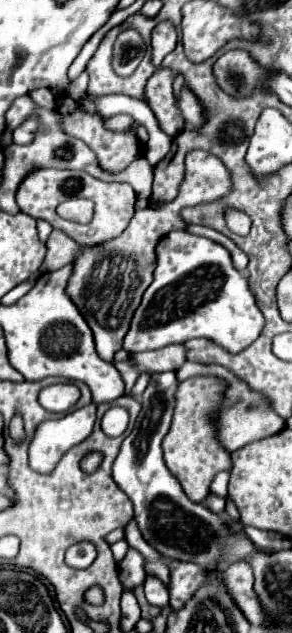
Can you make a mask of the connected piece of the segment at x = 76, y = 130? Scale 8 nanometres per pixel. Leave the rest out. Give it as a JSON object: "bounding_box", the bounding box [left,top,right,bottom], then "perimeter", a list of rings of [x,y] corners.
{"bounding_box":[57,96,141,172],"perimeter":[[[63,96],[57,100],[57,112],[63,114],[63,130],[69,134],[69,136],[77,136],[79,140],[83,140],[87,146],[93,148],[93,152],[97,154],[101,166],[105,170],[111,170],[111,172],[119,172],[123,170],[125,166],[129,166],[129,162],[133,162],[133,158],[141,156],[141,146],[137,142],[137,136],[133,132],[127,132],[127,134],[121,134],[121,132],[109,132],[103,122],[95,116],[95,114],[87,114],[87,112],[81,112],[77,108],[77,102],[73,102],[71,98]]]}

